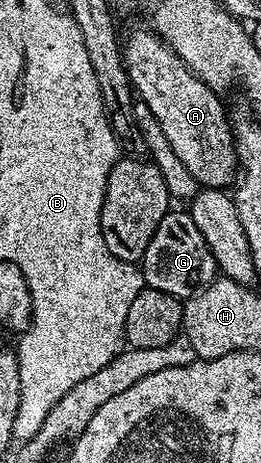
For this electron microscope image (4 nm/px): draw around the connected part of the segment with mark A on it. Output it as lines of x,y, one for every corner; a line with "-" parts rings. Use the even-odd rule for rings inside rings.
134,28
125,33
124,43
121,45
122,60
126,64
126,73
130,79
130,86
134,89
137,99
142,100
156,114
156,122
160,122
160,130
164,130
172,150
188,166
192,178
198,180
202,188
229,189
235,183
238,172
238,155
234,149
234,133
231,121
226,121
226,108
215,89
208,87
191,68
174,53
169,44
162,41
157,32
146,28

